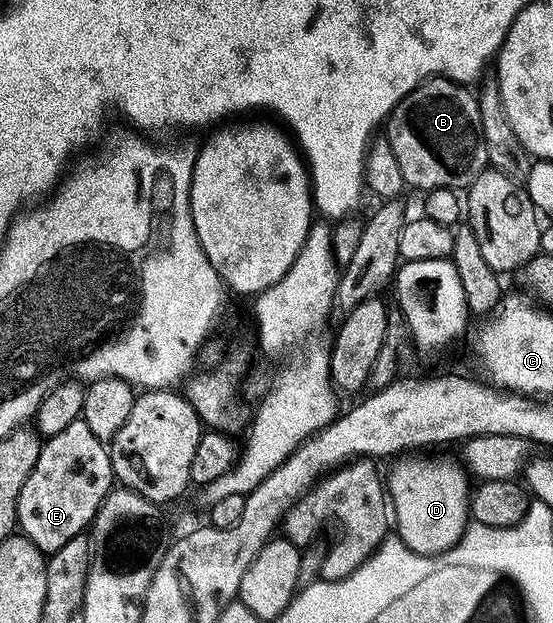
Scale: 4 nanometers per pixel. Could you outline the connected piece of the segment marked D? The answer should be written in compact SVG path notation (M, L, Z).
M413 457L398 458L390 475L387 475L387 493L393 514L397 537L405 543L409 551L416 555L439 555L449 551L465 534L467 524L470 522L469 496L471 492L471 479L464 466L454 461L417 461Z

